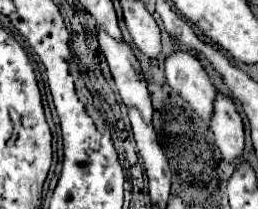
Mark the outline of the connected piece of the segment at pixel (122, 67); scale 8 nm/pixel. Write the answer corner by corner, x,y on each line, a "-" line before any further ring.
98,29
98,41
100,49
106,55
108,67
112,71
122,101
126,103
126,107
138,109
146,123
152,123
152,103
136,55
124,41
116,41
110,35
104,35
104,31
100,29

